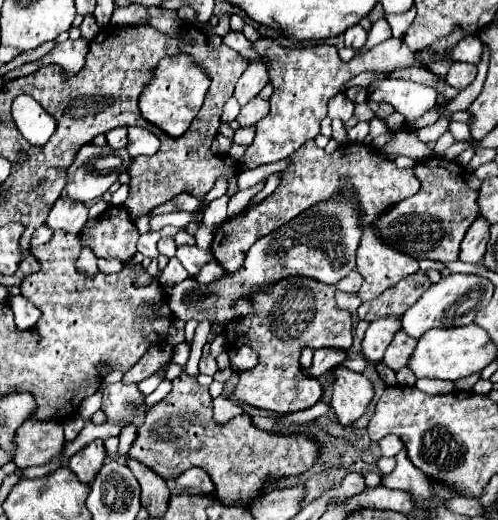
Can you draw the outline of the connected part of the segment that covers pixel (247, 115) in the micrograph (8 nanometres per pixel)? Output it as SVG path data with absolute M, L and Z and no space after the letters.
M254 96L246 106L242 106L236 120L240 122L240 126L250 126L250 124L256 124L258 120L262 120L266 114L268 114L268 100Z

